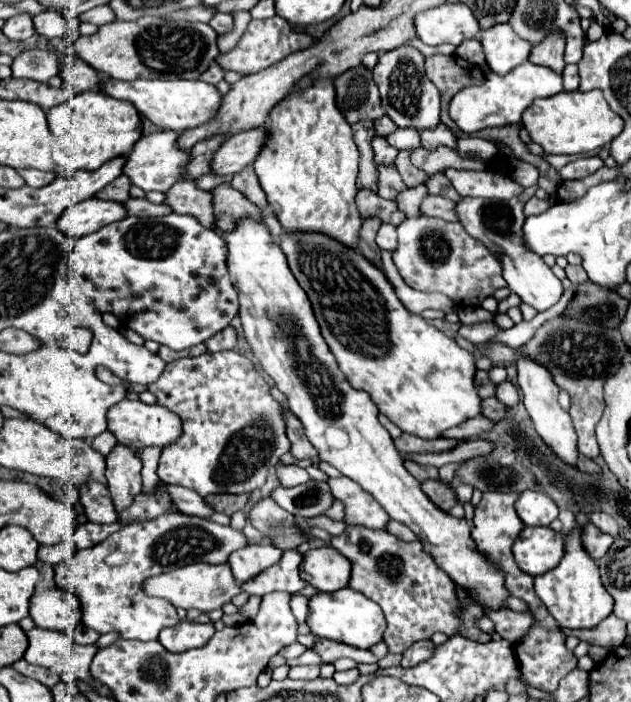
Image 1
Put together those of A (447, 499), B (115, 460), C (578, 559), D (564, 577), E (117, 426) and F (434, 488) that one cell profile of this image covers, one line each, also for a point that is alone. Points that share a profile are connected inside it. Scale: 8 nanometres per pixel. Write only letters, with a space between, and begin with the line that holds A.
A F
B
C D
E

